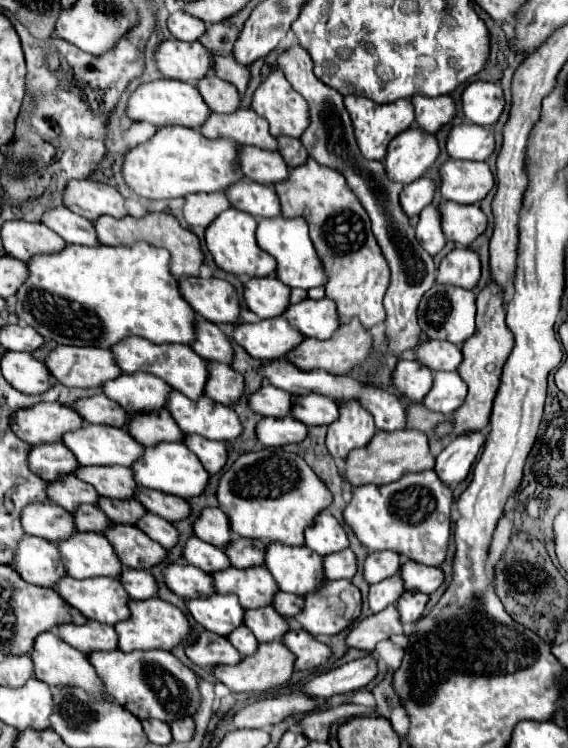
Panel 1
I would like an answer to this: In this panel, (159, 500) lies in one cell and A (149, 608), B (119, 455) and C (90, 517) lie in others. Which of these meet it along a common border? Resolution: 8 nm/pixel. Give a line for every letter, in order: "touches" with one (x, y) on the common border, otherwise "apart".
A: apart
B: apart
C: apart

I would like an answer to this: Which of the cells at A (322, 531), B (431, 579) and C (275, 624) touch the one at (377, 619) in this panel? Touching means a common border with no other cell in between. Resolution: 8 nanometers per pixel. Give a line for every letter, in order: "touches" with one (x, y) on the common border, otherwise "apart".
A: apart
B: apart
C: apart

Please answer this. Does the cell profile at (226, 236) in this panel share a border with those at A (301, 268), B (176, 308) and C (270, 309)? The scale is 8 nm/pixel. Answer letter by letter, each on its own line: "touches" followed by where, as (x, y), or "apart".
A: touches (263, 249)
B: apart
C: touches (261, 276)

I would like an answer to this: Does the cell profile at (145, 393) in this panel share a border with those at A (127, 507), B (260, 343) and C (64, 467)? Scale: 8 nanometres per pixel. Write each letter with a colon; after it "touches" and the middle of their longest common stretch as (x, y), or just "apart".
A: apart
B: apart
C: apart

